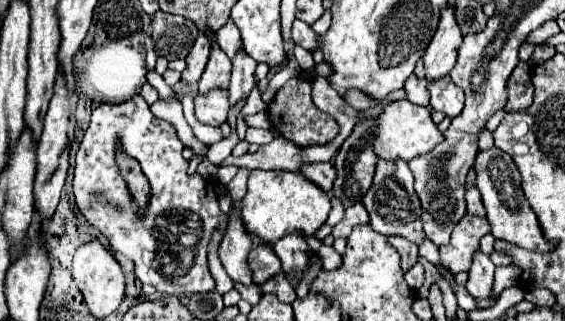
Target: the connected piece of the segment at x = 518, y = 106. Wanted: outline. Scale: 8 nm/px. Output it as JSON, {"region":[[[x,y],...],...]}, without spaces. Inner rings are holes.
{"region":[[[518,62],[510,80],[508,80],[508,100],[504,104],[506,112],[518,112],[532,104],[534,86],[530,80],[530,66],[528,62]]]}

